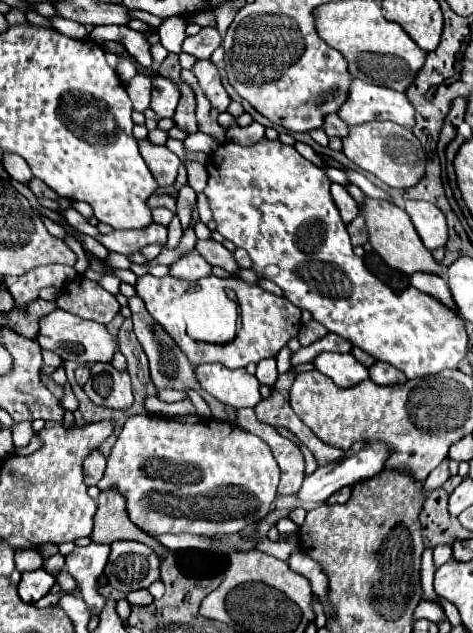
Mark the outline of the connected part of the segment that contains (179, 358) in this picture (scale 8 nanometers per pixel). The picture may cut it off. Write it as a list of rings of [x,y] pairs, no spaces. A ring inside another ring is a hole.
[[[138,296],[130,298],[130,310],[132,310],[132,322],[134,322],[134,332],[144,348],[144,352],[148,354],[150,360],[150,374],[152,374],[152,382],[156,390],[180,390],[180,392],[188,392],[188,390],[196,390],[211,409],[212,417],[220,421],[228,421],[226,415],[226,406],[210,396],[208,392],[204,392],[194,376],[194,364],[190,364],[190,360],[186,358],[186,354],[178,348],[178,344],[174,344],[174,340],[162,330],[162,326],[150,316],[150,312],[146,310],[146,306],[142,304],[142,300]]]

